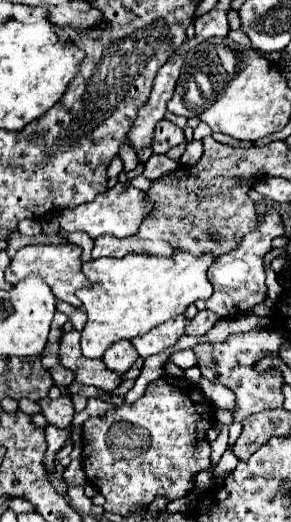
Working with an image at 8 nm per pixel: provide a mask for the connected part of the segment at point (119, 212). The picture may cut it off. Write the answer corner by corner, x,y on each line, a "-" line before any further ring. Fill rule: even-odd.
138,163
137,167
127,173
128,184
118,182
114,188
106,190
104,194
98,194
92,202
76,206
76,208
64,208
58,214
60,228
66,232
86,232
92,240
104,234
112,234
118,238
134,236
142,224
142,220
152,212
152,202
148,202
148,196
142,190
136,190
130,184
133,177
141,175
144,171
144,164

